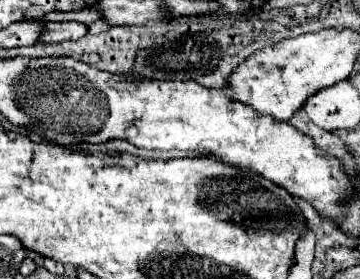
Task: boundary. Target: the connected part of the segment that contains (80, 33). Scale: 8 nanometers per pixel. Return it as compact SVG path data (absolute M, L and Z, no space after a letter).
M57 21L57 23L45 23L41 41L45 43L59 43L67 39L81 39L89 33L89 27L77 21Z

